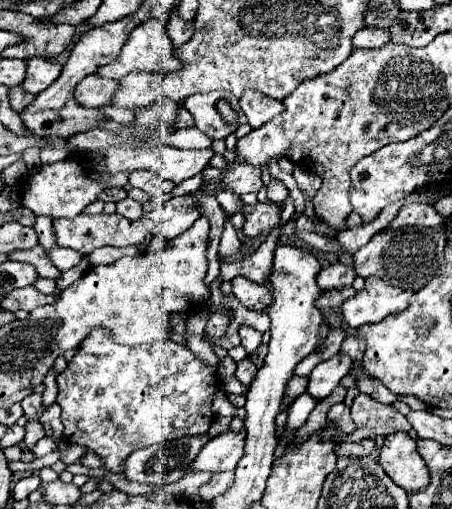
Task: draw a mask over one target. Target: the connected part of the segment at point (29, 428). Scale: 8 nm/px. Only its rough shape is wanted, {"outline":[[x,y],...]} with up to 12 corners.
{"outline":[[26,423],[26,449],[34,449],[34,445],[44,437],[42,423]]}

